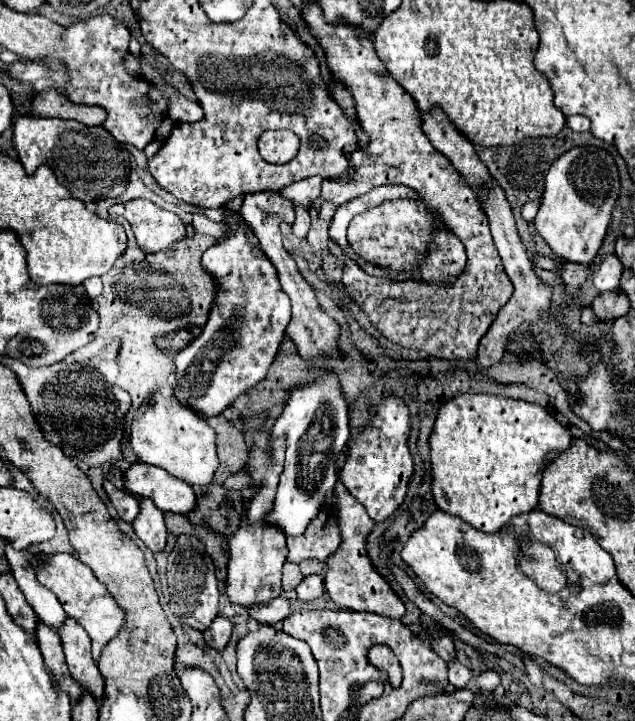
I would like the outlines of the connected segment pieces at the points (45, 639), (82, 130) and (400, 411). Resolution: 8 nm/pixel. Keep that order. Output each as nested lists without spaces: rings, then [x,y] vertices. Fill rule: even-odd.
[[[38,622],[36,640],[38,640],[40,652],[44,656],[44,664],[52,672],[58,688],[68,692],[72,700],[78,700],[80,694],[82,694],[82,688],[80,688],[80,684],[76,684],[76,680],[72,680],[72,674],[68,672],[68,666],[66,666],[66,660],[64,660],[64,648],[62,648],[62,642],[60,642],[60,634],[54,628],[48,628],[46,624]]]
[[[14,116],[12,146],[18,152],[26,172],[36,172],[38,166],[52,166],[58,182],[82,202],[96,202],[102,198],[120,196],[128,184],[130,156],[104,126],[84,126],[74,120]]]
[[[386,398],[380,402],[376,416],[364,426],[364,432],[350,448],[346,456],[346,464],[340,470],[340,480],[348,488],[348,492],[368,506],[368,514],[374,522],[384,522],[404,500],[408,490],[408,478],[414,470],[412,456],[408,452],[408,432],[410,432],[410,416],[408,408],[398,398]]]

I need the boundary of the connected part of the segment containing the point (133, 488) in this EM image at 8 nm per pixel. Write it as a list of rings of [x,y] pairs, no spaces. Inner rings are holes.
[[[134,462],[124,472],[122,480],[132,494],[154,500],[154,504],[164,512],[188,514],[194,508],[196,498],[192,486],[184,484],[182,480],[176,480],[162,468]]]

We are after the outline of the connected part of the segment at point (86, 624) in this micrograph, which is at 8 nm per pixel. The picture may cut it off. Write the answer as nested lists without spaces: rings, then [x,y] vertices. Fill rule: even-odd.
[[[46,554],[44,564],[40,564],[40,568],[36,570],[40,584],[52,590],[60,600],[64,612],[70,618],[76,618],[76,622],[88,632],[92,640],[92,658],[98,662],[104,646],[124,630],[126,624],[124,610],[116,604],[114,596],[106,592],[106,586],[98,582],[94,572],[72,554]]]

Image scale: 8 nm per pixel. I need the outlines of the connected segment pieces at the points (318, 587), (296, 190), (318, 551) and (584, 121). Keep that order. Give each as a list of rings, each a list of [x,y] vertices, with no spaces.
[[[310,574],[310,576],[302,578],[302,582],[296,588],[296,594],[300,600],[320,598],[322,592],[324,592],[324,584],[322,584],[322,576],[318,576],[318,574]]]
[[[312,176],[306,180],[300,180],[292,183],[281,191],[281,194],[295,204],[300,206],[310,206],[318,196],[320,196],[320,186],[322,186],[320,176]]]
[[[320,510],[302,536],[288,536],[288,562],[300,564],[306,558],[326,562],[326,558],[340,546],[340,532],[332,510]]]
[[[570,116],[566,120],[566,124],[574,130],[574,132],[588,132],[590,130],[590,120],[586,116]]]

